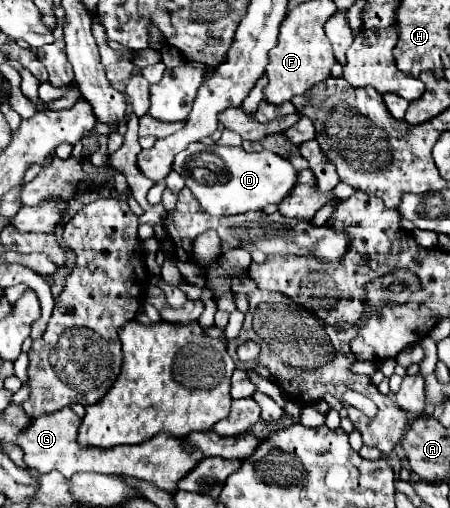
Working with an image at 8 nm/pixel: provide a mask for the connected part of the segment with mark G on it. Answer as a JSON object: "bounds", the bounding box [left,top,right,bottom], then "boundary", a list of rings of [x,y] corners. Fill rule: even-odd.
{"bounds":[17,407,201,491],"boundary":[[[69,407],[59,409],[55,413],[47,413],[43,417],[33,419],[17,437],[17,445],[23,451],[23,461],[27,467],[37,469],[39,473],[49,473],[57,469],[67,479],[75,473],[91,471],[91,473],[111,473],[111,475],[129,475],[137,479],[145,479],[155,483],[161,489],[175,491],[175,483],[185,477],[201,457],[201,453],[181,447],[177,437],[169,437],[169,433],[159,433],[151,441],[139,445],[123,445],[111,449],[95,449],[95,447],[79,447],[77,445],[77,427],[81,425],[81,417],[77,417]]]}

